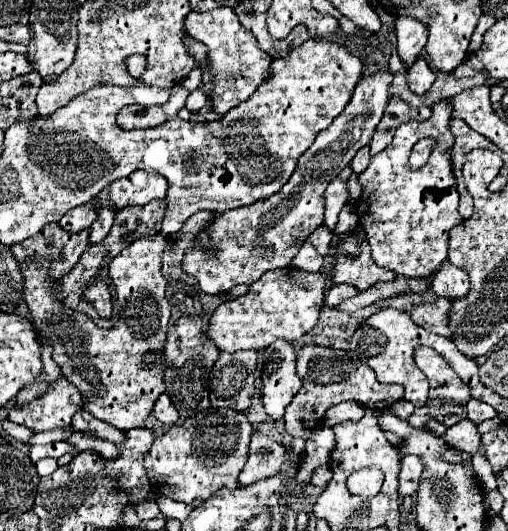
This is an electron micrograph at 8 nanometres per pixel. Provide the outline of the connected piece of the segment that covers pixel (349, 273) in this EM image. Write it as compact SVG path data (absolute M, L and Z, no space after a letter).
M366 241L362 243L362 253L358 257L344 257L340 253L334 253L334 275L332 283L350 283L358 291L366 291L368 287L380 283L380 281L392 281L396 273L378 267L372 257Z

